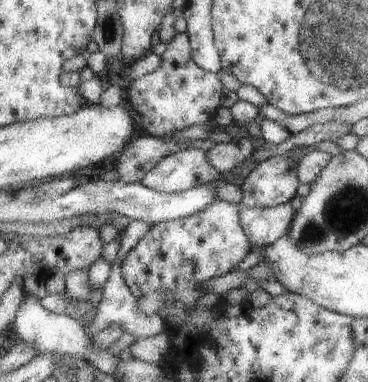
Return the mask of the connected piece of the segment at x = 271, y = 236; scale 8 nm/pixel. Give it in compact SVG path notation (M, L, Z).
M289 201L276 207L249 208L243 205L240 217L251 244L268 247L290 232L296 214Z

